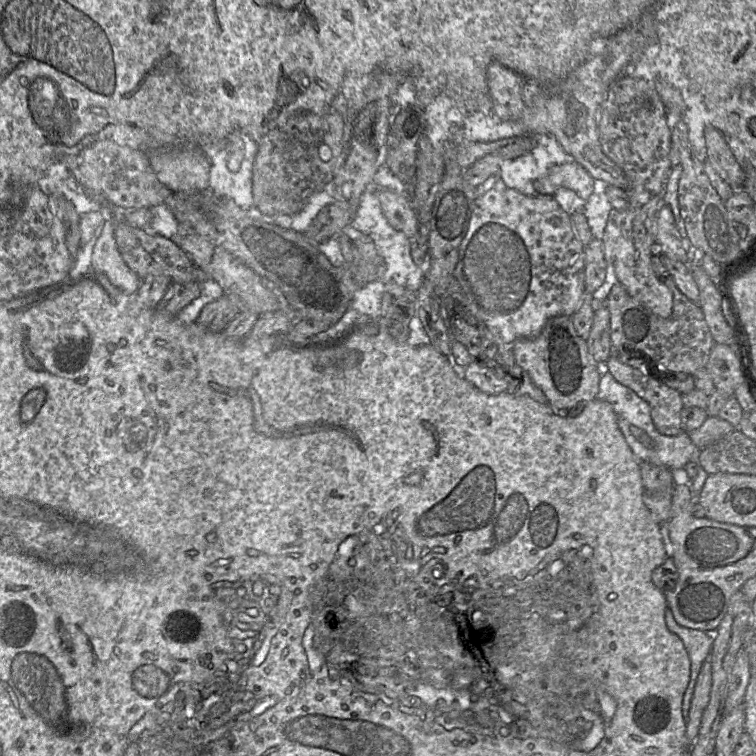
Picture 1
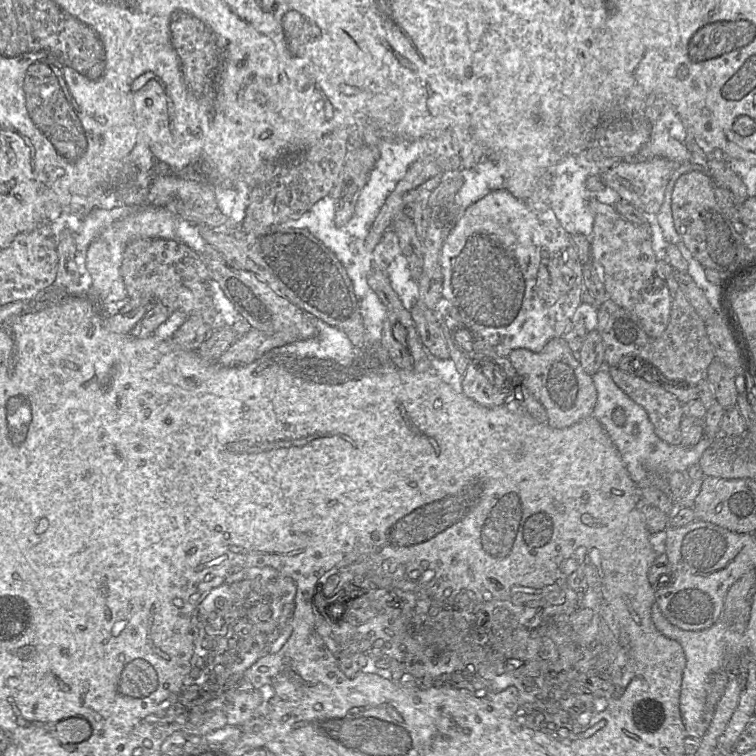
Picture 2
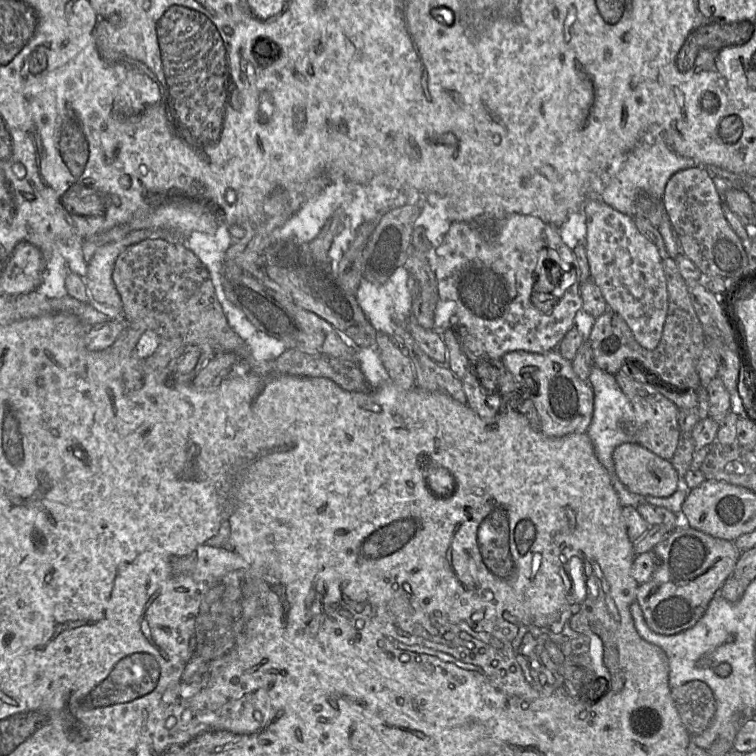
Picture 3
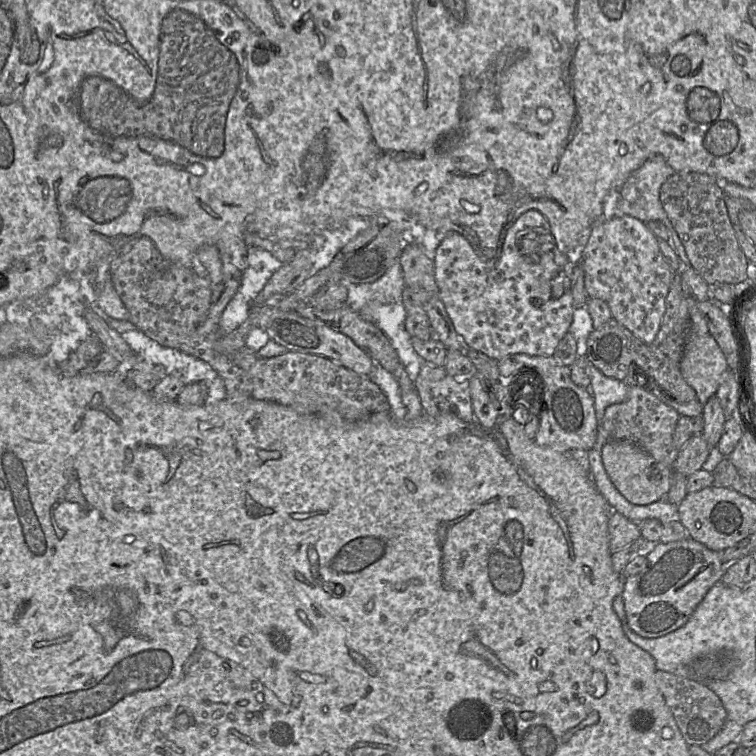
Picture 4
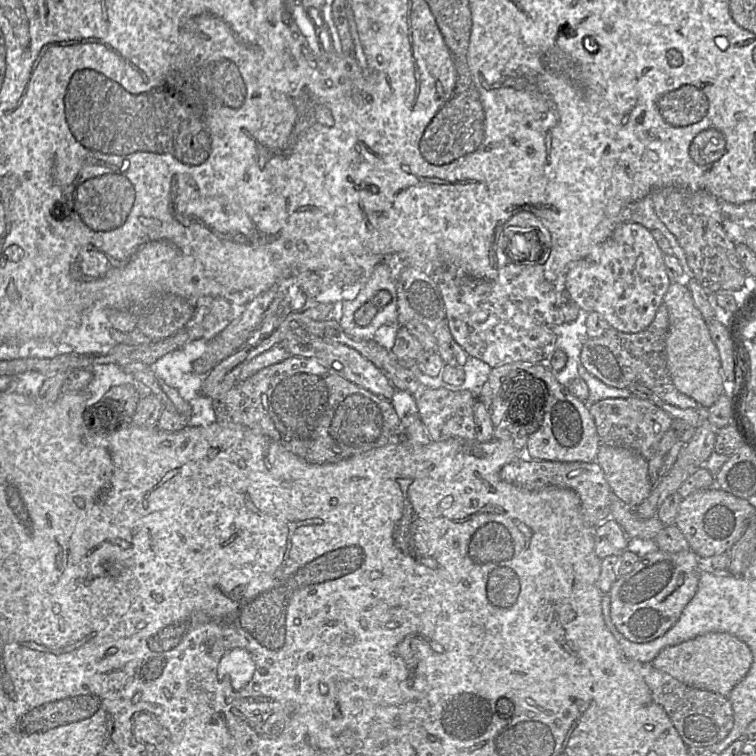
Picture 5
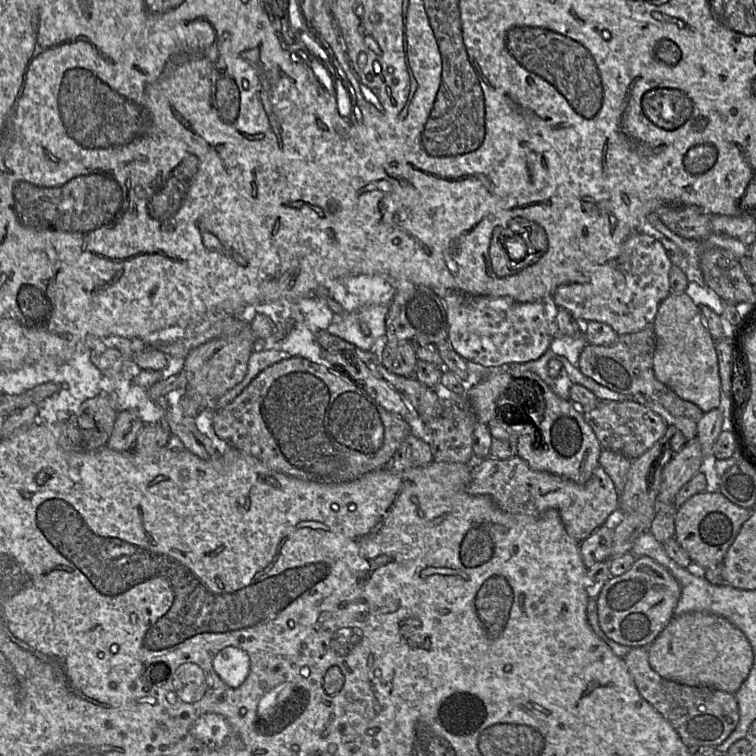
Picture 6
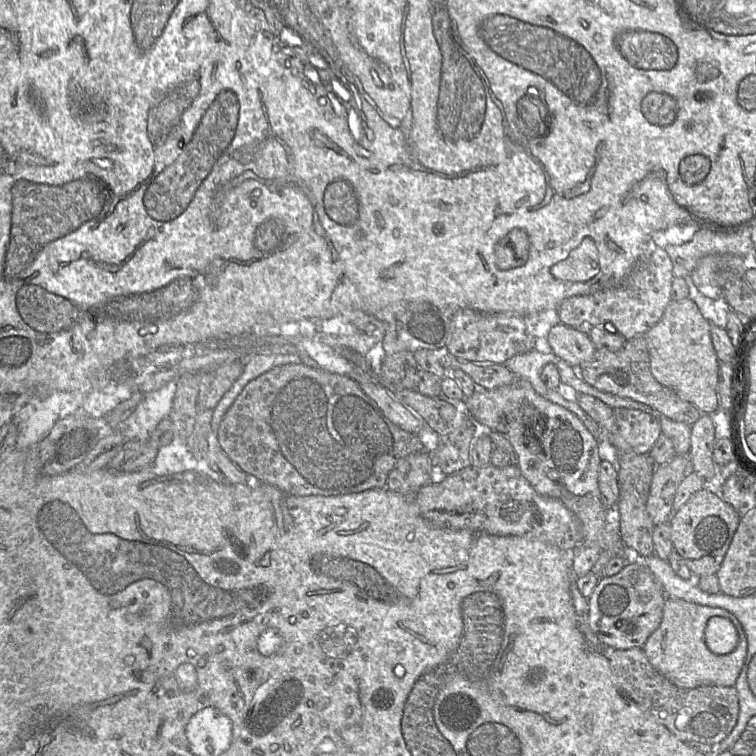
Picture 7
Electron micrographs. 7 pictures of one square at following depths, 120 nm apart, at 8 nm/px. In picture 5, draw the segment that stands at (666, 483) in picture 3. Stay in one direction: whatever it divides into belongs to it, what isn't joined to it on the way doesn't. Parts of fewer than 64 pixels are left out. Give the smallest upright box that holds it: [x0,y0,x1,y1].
[595,444,651,507]

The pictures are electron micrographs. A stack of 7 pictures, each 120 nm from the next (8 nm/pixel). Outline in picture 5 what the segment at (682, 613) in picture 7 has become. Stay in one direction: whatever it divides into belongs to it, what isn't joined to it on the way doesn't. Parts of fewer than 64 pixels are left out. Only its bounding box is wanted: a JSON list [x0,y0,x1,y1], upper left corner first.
[651,632,752,697]

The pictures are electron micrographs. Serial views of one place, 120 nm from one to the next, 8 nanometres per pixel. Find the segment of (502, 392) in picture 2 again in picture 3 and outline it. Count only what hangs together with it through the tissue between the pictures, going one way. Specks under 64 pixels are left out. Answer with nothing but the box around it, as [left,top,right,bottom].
[461,364,501,418]

